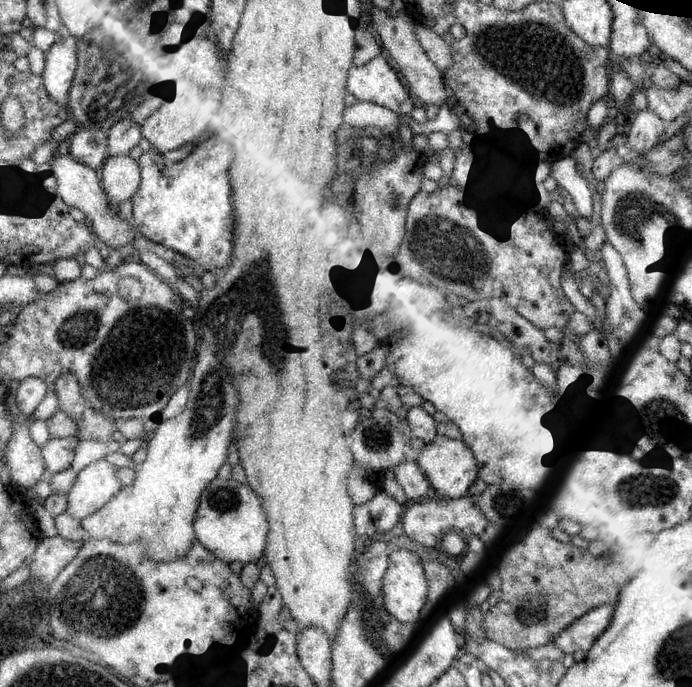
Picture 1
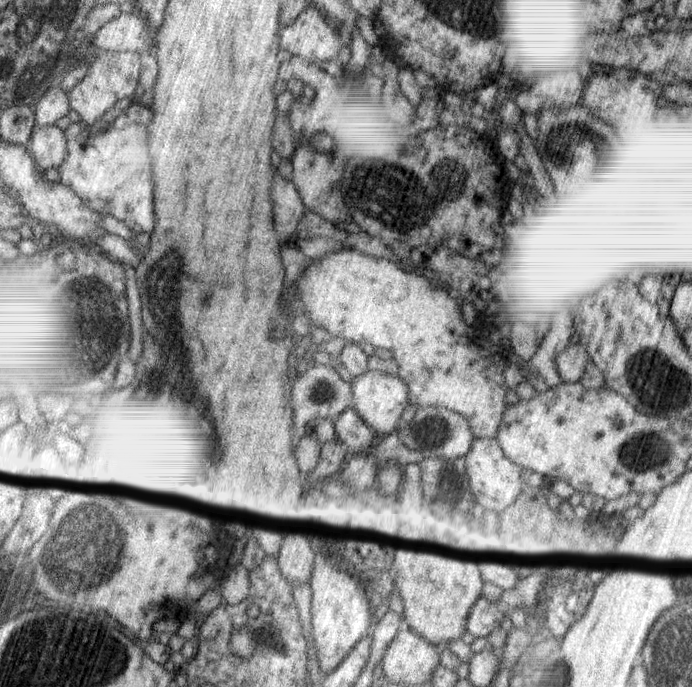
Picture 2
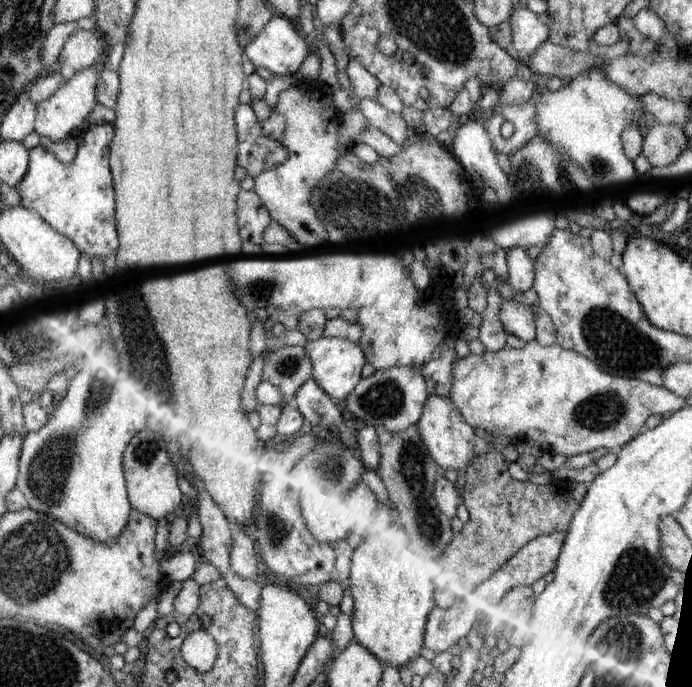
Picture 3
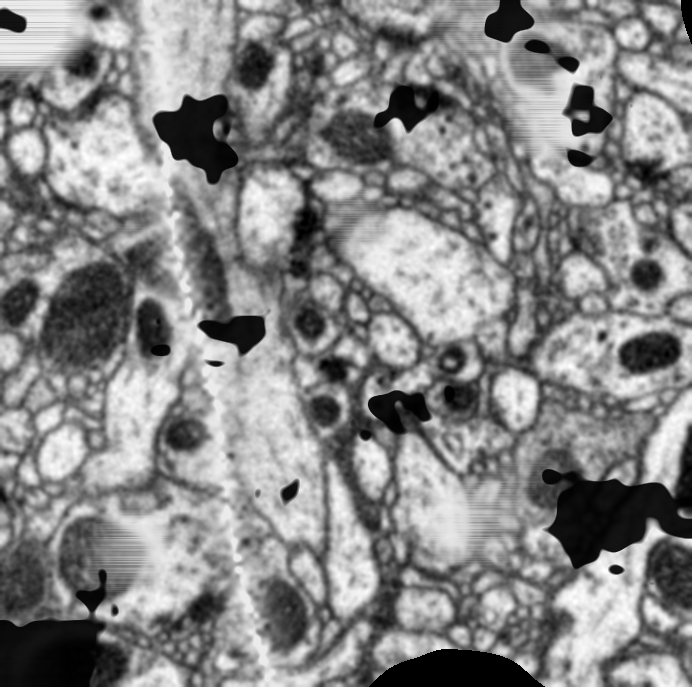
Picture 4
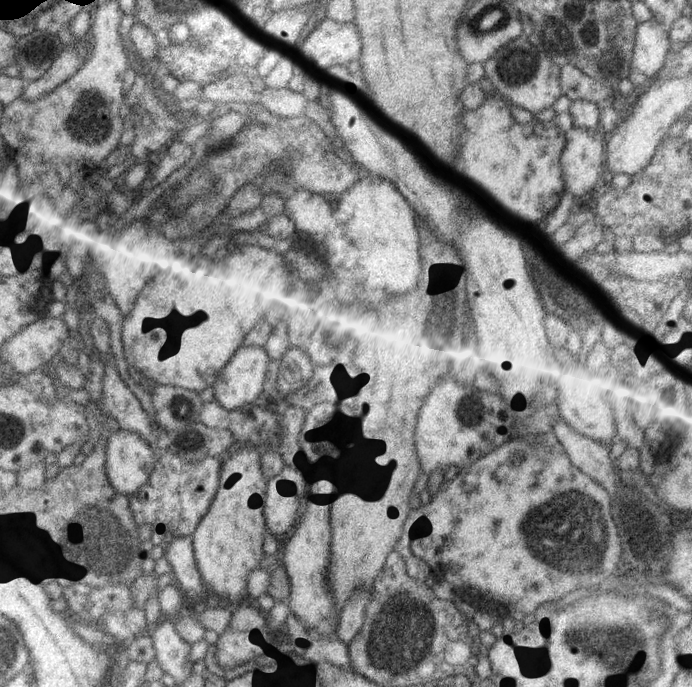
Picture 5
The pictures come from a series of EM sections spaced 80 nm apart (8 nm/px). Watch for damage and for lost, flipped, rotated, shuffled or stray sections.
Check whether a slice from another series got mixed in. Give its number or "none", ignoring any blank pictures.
none

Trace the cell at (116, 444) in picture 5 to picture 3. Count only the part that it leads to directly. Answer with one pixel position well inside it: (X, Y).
(451, 441)

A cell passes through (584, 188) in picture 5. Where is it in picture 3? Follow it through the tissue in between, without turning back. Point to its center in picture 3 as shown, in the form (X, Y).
(10, 164)

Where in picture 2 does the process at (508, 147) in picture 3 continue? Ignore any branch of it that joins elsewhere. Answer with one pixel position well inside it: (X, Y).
(567, 87)

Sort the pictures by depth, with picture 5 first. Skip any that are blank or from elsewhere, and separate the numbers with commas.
5, 4, 1, 2, 3

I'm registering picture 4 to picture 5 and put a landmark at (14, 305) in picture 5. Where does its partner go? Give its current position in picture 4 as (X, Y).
(612, 234)

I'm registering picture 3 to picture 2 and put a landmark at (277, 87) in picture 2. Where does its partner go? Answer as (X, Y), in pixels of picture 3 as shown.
(241, 98)

